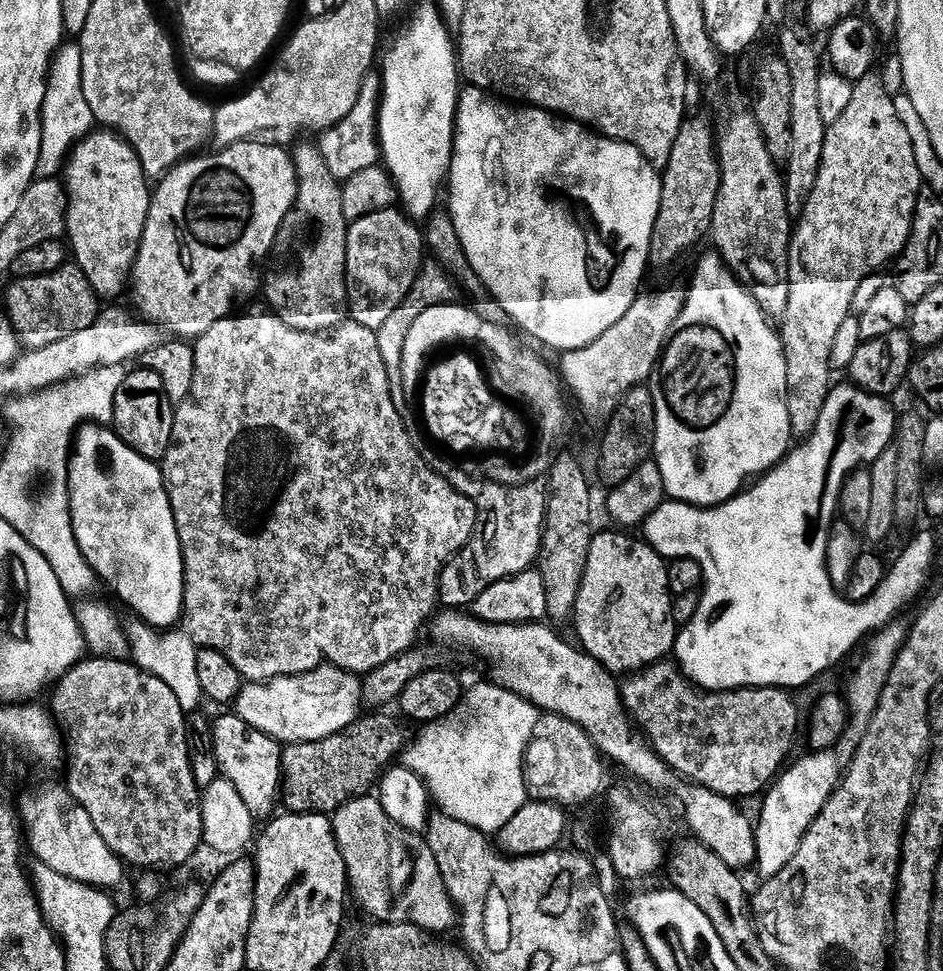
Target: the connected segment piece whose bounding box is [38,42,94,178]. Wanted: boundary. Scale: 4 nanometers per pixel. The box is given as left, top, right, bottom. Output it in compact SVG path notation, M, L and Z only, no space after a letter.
M65 43L54 57L48 81L48 99L42 113L42 123L44 133L42 134L38 172L41 177L52 178L65 167L66 161L77 143L94 128L92 111L90 106L86 106L86 98L80 89L80 49L75 43Z

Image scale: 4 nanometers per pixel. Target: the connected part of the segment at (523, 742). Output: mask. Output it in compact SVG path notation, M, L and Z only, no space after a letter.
M481 682L471 685L464 696L464 711L465 710L466 716L460 724L448 724L452 722L427 723L423 727L425 728L423 734L417 738L416 742L413 745L411 743L402 751L400 755L400 764L401 767L410 770L416 777L423 781L431 801L437 806L439 811L444 812L450 818L454 818L455 821L465 822L465 824L478 829L484 835L494 836L497 835L502 827L506 826L506 824L510 822L510 819L514 818L515 814L518 814L518 810L528 802L529 795L524 782L524 752L528 748L529 742L532 740L534 727L540 721L542 714L541 711L532 703L500 686L495 685L493 682Z

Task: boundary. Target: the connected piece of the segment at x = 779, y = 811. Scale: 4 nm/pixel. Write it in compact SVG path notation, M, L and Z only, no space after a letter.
M892 622L867 641L868 649L865 650L864 657L857 662L856 669L848 680L846 703L850 709L850 727L846 733L847 738L841 740L835 750L812 752L801 760L793 759L763 793L764 805L760 808L760 821L757 819L754 824L757 844L754 868L761 872L761 877L777 876L788 865L790 858L794 858L806 830L814 818L820 816L820 811L832 796L832 791L840 783L846 762L851 761L857 741L864 735L864 729L878 706L882 690L890 678L890 670L897 654L902 650L905 639L905 626L903 628L900 622Z

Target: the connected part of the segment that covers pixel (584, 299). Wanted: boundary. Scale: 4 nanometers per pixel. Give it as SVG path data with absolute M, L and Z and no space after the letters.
M468 86L460 93L460 101L456 107L456 138L452 142L452 165L448 167L448 179L446 181L446 200L448 196L446 211L448 215L452 217L454 230L458 234L460 246L464 251L469 266L472 268L472 273L480 279L480 283L484 285L487 295L491 297L491 299L498 301L502 306L502 310L508 315L508 319L513 325L516 323L526 335L533 336L538 343L545 344L548 348L553 348L556 354L582 350L586 346L590 346L590 342L602 338L602 334L606 334L606 330L610 330L610 326L614 326L626 313L633 311L634 305L637 303L637 301L635 302L636 291L640 288L640 279L644 276L644 268L647 269L649 267L648 251L650 250L650 242L652 241L652 234L654 232L654 222L658 222L658 206L662 198L661 179L661 173L645 160L639 150L629 144L623 144L621 140L609 140L607 136L601 136L595 131L585 128L583 124L569 122L563 118L557 118L553 113L546 112L542 108L513 106L511 103L501 102L499 99L493 98L489 93L483 92L481 88Z

